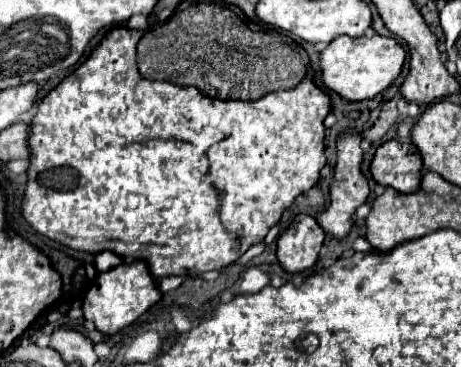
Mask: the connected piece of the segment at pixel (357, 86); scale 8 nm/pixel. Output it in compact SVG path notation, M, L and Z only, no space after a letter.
M340 36L320 54L322 80L332 92L340 94L346 100L352 100L352 102L370 100L376 94L384 92L400 76L404 60L406 60L406 52L394 38L386 38L386 36L348 38L348 36Z

